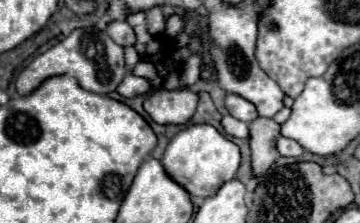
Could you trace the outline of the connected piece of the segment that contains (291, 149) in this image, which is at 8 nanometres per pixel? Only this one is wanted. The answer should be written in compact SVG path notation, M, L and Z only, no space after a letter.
M284 136L278 138L278 154L280 156L300 156L302 152L304 150L296 140L290 140L290 138L284 138Z

